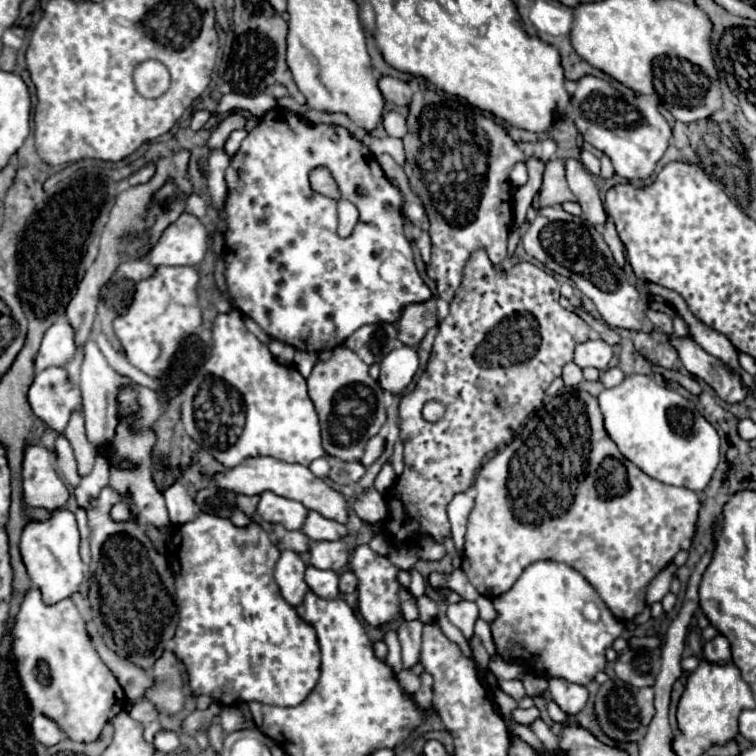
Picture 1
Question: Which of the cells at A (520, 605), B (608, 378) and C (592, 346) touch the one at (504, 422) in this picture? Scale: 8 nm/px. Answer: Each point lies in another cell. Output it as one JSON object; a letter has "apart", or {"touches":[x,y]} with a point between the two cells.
{"A":"apart","B":"apart","C":{"touches":[576,346]}}

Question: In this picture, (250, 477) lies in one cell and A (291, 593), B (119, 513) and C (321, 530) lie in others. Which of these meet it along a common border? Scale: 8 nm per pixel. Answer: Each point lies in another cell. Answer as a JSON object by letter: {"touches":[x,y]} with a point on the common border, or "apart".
{"A":"apart","B":"apart","C":{"touches":[327,517]}}

